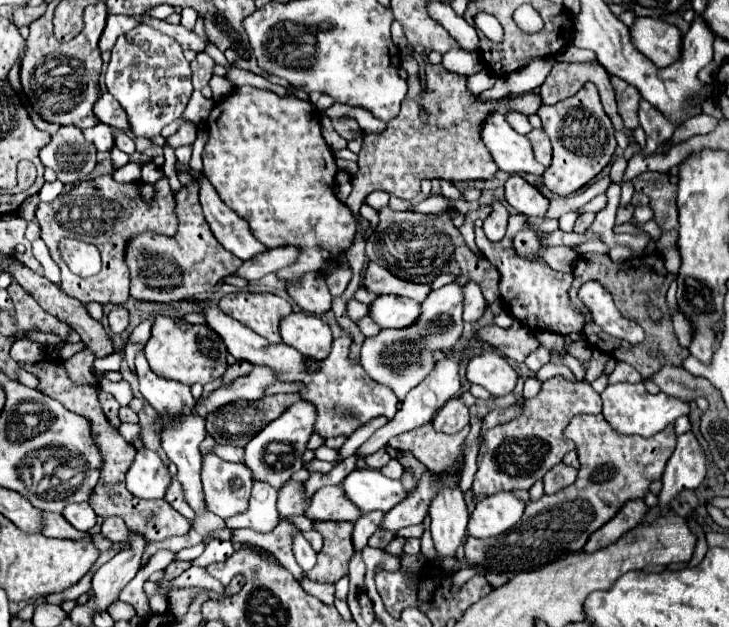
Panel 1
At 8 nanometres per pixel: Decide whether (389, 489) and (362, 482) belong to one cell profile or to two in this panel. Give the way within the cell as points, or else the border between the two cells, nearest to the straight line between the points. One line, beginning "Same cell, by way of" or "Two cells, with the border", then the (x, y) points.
Same cell, by way of (375, 484)

